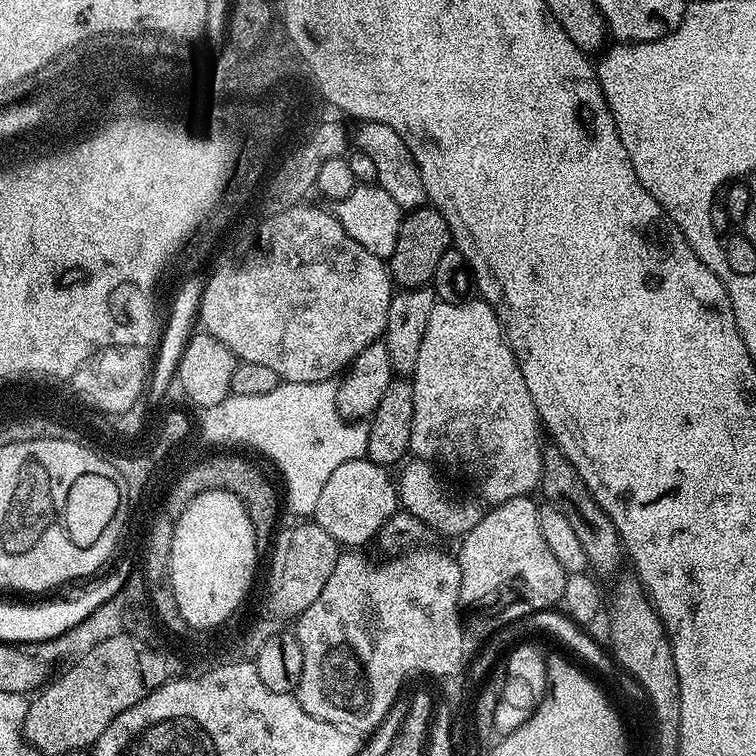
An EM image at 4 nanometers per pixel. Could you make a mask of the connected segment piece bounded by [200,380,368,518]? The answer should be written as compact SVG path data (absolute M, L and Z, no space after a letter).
M332 380L322 382L282 382L266 394L233 396L229 394L222 402L207 409L200 420L200 436L208 444L245 444L248 448L257 448L264 456L276 463L280 476L284 479L284 488L288 491L286 508L296 518L308 518L318 506L318 497L322 486L330 479L330 474L342 466L342 462L361 459L368 451L368 425L353 422L340 413L336 405L336 384Z

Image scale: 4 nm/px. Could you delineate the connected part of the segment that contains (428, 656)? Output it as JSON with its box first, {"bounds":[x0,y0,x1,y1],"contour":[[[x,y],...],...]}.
{"bounds":[294,546,461,734],"contour":[[[417,546],[391,558],[384,558],[386,560],[381,564],[368,556],[363,556],[362,553],[360,550],[341,551],[339,558],[334,562],[334,571],[330,574],[330,579],[326,582],[326,586],[322,586],[322,594],[318,594],[318,599],[310,606],[306,606],[306,610],[295,621],[296,628],[294,627],[298,646],[302,646],[302,674],[294,693],[296,701],[300,703],[302,710],[306,710],[306,714],[318,718],[321,724],[333,724],[338,729],[347,728],[348,731],[357,734],[374,731],[378,722],[386,718],[386,710],[390,710],[389,700],[404,673],[412,672],[412,669],[420,671],[422,668],[424,670],[420,673],[421,676],[427,676],[428,672],[449,672],[456,668],[460,659],[460,635],[457,628],[460,619],[456,617],[455,611],[458,601],[457,589],[461,578],[459,559],[452,557],[451,560],[438,549],[424,546]]]}

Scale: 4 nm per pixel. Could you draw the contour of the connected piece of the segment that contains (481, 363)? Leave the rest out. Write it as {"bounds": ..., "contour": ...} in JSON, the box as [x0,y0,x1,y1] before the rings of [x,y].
{"bounds":[410,298,545,506],"contour":[[[461,298],[457,301],[440,300],[437,302],[434,310],[430,310],[430,320],[426,322],[426,334],[422,334],[422,346],[418,346],[416,370],[411,373],[410,379],[414,390],[414,398],[412,399],[414,402],[414,422],[410,426],[410,452],[413,457],[427,460],[436,466],[445,464],[446,467],[453,468],[454,471],[468,476],[469,482],[476,487],[477,494],[481,496],[479,499],[488,506],[510,502],[510,498],[532,496],[539,489],[545,450],[545,445],[540,444],[540,432],[542,436],[540,415],[536,413],[534,398],[530,398],[530,390],[526,390],[526,378],[522,378],[522,370],[518,366],[512,347],[504,336],[504,327],[500,325],[499,318],[485,300]]]}

